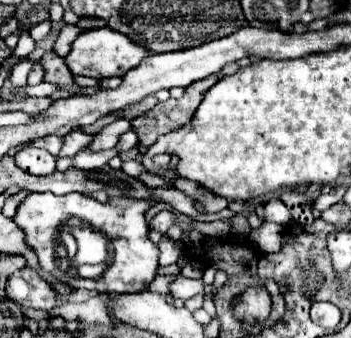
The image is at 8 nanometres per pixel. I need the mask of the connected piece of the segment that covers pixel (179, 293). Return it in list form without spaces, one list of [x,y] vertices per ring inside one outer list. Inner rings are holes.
[[[178,276],[172,284],[170,284],[170,294],[174,298],[182,298],[182,300],[188,300],[196,294],[202,294],[204,292],[204,282],[202,280],[190,280],[190,278],[182,278]]]

